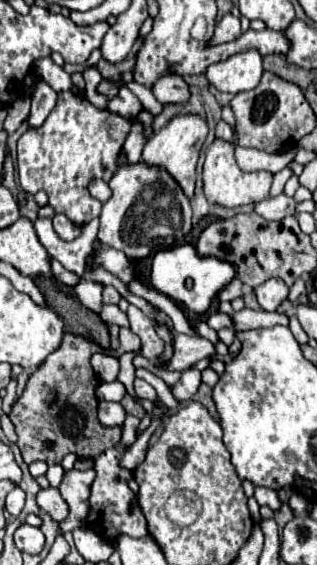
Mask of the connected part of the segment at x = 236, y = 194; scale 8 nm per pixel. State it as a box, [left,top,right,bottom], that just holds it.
[204,138,272,208]

